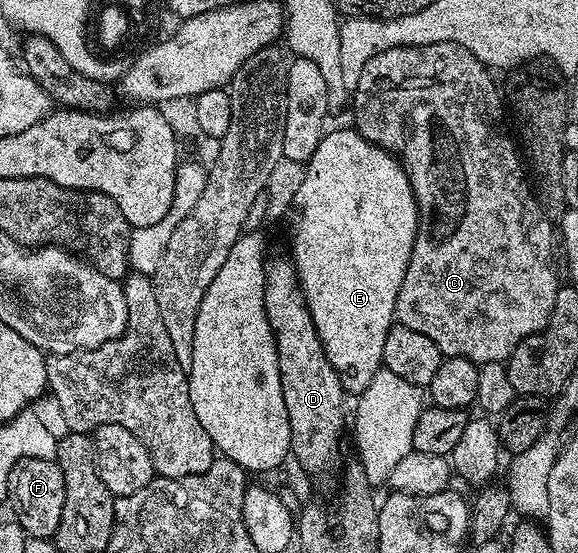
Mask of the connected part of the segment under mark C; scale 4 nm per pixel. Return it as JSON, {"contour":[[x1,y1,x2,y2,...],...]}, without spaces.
{"contour":[[439,42,439,43,433,43,433,44,431,44,431,45,400,45,400,47,397,47,397,48,395,48,395,49,387,49,387,50,385,50,385,51,383,51,383,52,382,52,382,53,379,53,379,54,377,54,377,55,375,55,375,56,374,56,374,57,373,57,373,58,371,58,371,60,370,60,370,61,368,61,368,62,367,62,367,64,365,64,365,66,364,66,364,67,363,67,363,75,359,75,359,83,358,83,358,84,357,84,357,87,356,87,356,89,354,89,354,90,352,90,352,93,351,93,351,97,353,97,353,121,354,121,354,122,353,122,353,121,352,121,352,124,353,124,353,125,354,125,354,126,355,126,355,128,356,128,356,130,357,130,357,132,359,132,359,133,361,133,361,134,362,134,362,135,363,135,363,139,367,139,367,140,368,140,368,141,370,141,370,142,371,142,371,144,372,144,372,145,378,145,378,146,379,146,379,147,380,147,380,148,381,148,381,149,386,149,386,150,387,150,387,152,389,152,389,153,392,153,392,154,396,154,396,156,397,156,397,157,398,157,398,158,399,158,399,160,400,160,400,162,401,162,401,165,402,165,402,167,403,167,403,168,404,168,404,169,405,169,405,173,406,173,406,174,407,174,407,176,408,176,408,177,409,177,409,182,410,182,410,183,411,183,411,191,412,191,412,192,413,192,413,194,414,194,414,195,415,195,415,203,416,203,416,204,417,204,417,234,416,234,416,235,415,235,415,243,414,243,414,244,413,244,413,250,412,250,412,251,411,251,411,263,407,263,407,275,403,275,403,287,399,287,399,299,398,299,398,300,397,300,397,302,396,302,396,303,395,303,395,321,396,321,396,324,398,324,398,325,406,325,406,326,407,326,407,327,411,327,411,331,420,331,420,333,422,333,422,335,427,335,427,339,431,339,431,343,435,343,435,347,439,347,439,351,440,351,440,352,441,352,441,354,442,354,442,355,444,355,444,356,445,356,445,357,462,357,462,358,463,358,463,359,471,359,471,360,472,360,472,361,476,361,476,362,477,362,477,364,478,364,478,366,480,366,480,365,482,365,482,364,483,364,483,363,491,363,491,362,492,362,492,361,499,361,499,362,502,362,502,363,505,363,505,362,508,362,508,360,509,360,509,356,511,356,511,355,512,355,512,354,513,354,513,352,514,352,514,351,515,351,515,347,519,347,519,343,523,343,523,339,527,339,527,338,528,338,528,337,530,337,530,336,531,336,531,335,535,335,535,334,536,334,536,333,538,333,538,332,539,332,539,331,543,331,543,330,544,330,544,329,545,329,545,328,546,328,546,327,547,327,547,323,548,323,548,322,549,322,549,320,550,320,550,319,551,319,551,311,552,311,552,310,553,310,553,308,554,308,554,307,555,307,555,295,556,295,556,294,557,294,557,291,558,291,558,288,559,288,559,280,558,280,558,281,557,281,557,269,556,269,556,267,555,267,555,266,553,266,553,249,554,249,554,253,555,253,555,225,554,225,554,222,553,222,553,225,552,225,552,223,551,223,551,222,549,222,549,221,548,221,548,219,547,219,547,218,545,218,545,217,544,217,544,215,543,215,543,214,541,214,541,205,540,205,540,203,539,203,539,202,537,202,537,201,536,201,536,199,535,199,535,198,533,198,533,193,532,193,532,191,531,191,531,190,529,190,529,181,528,181,528,179,527,179,527,178,525,178,525,169,524,169,524,167,523,167,523,166,521,166,521,157,522,157,522,154,521,154,521,153,520,153,520,152,519,152,519,149,518,149,518,153,519,153,519,154,517,154,517,149,516,149,516,147,515,147,515,146,513,146,513,145,512,145,512,143,511,143,511,142,509,142,509,137,508,137,508,135,507,135,507,134,505,134,505,133,504,133,504,131,503,131,503,130,501,130,501,129,500,129,500,127,499,127,499,126,497,126,497,116,499,116,499,115,500,115,500,113,501,113,501,101,502,101,502,105,503,105,503,97,502,97,502,94,501,94,501,97,500,97,500,95,499,95,499,94,497,94,497,85,496,85,496,83,495,83,495,82,493,82,493,77,492,77,492,75,493,75,493,76,494,76,494,74,493,74,493,73,492,73,492,72,490,72,490,70,489,70,489,69,488,69,488,68,487,68,487,67,486,67,486,66,485,66,485,65,484,65,484,64,483,64,483,62,482,62,482,61,480,61,480,60,479,60,479,59,475,59,475,55,471,55,471,51,467,51,467,50,466,50,466,49,464,49,464,48,463,48,463,47,459,47,459,46,458,46,458,45,457,45,457,44,456,44,456,43,455,43,455,42]]}

